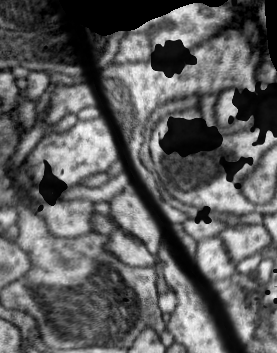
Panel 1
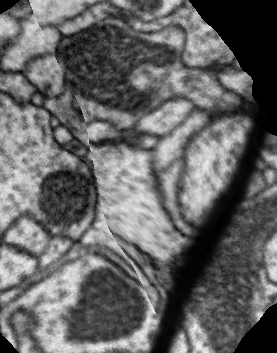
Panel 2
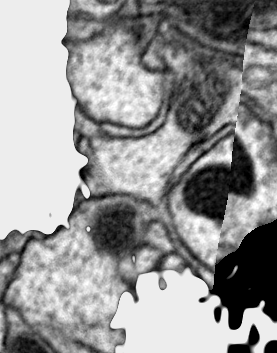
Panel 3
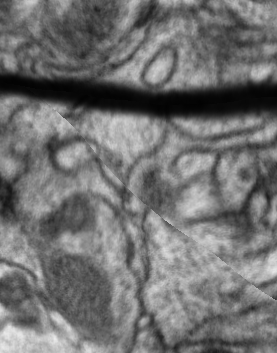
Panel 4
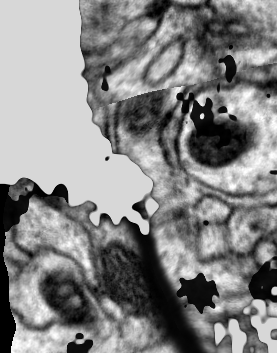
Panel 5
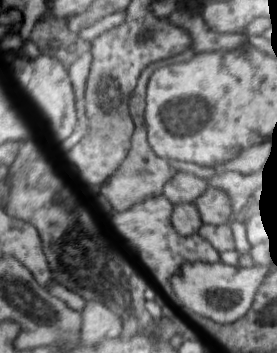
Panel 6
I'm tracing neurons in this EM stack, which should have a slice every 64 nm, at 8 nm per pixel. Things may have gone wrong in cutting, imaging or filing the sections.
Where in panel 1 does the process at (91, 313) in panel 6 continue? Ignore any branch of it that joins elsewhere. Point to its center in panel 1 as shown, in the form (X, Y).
(148, 352)

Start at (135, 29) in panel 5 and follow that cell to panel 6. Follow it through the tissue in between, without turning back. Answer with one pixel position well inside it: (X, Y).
(110, 0)

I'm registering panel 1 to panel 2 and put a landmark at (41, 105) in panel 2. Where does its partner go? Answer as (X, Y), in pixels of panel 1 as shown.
(167, 337)

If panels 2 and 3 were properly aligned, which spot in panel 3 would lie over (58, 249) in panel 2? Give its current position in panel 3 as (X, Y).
(162, 233)

